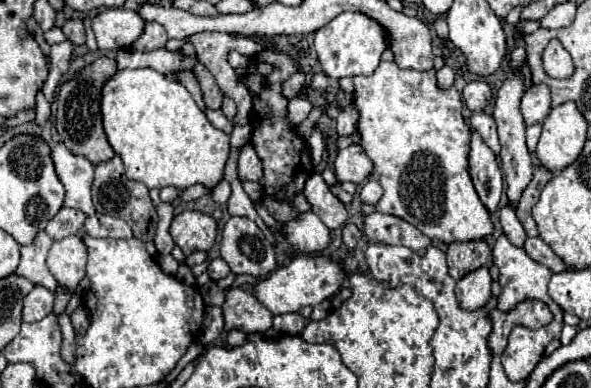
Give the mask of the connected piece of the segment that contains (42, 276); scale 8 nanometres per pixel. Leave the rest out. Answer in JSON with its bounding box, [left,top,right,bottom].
[16,230,56,292]

